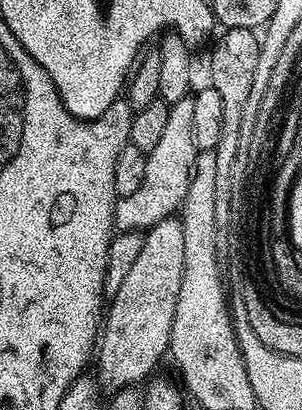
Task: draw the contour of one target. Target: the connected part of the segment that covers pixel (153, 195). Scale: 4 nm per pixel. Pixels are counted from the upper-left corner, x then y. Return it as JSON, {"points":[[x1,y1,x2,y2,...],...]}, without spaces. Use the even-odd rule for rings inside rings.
{"points":[[186,97,172,104,167,117,163,137,155,149,147,152,147,173,143,177,143,185,139,185,131,197,118,199,115,205,113,221,118,232,144,232,159,221,176,216,181,209,181,202,187,197,187,189,193,180,193,168,197,165,199,154,193,136,193,116,195,105,192,98]]}

